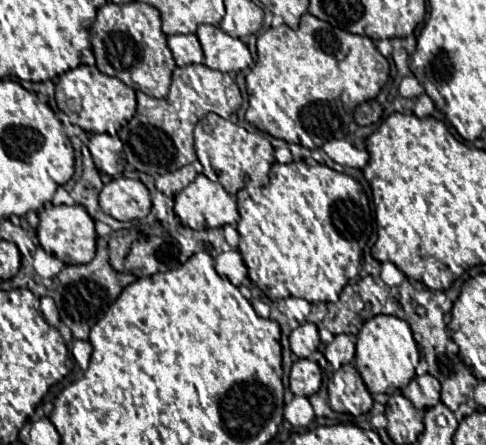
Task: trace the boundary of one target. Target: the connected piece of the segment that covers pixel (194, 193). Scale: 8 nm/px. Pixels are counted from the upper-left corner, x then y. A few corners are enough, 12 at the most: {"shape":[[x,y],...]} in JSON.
{"shape":[[198,174],[174,204],[192,230],[234,226],[236,200]]}

